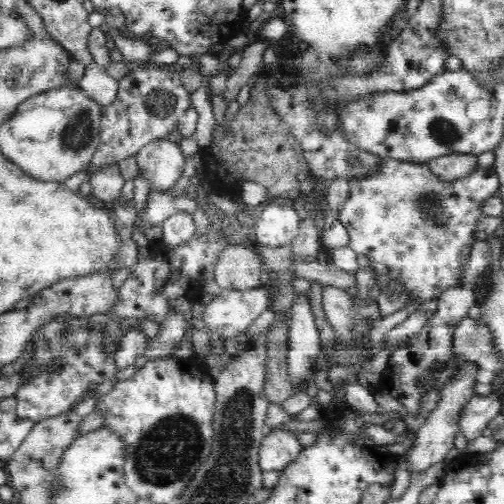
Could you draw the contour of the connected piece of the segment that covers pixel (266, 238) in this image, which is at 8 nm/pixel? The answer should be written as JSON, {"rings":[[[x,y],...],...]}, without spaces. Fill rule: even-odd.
{"rings":[[[270,203],[256,220],[253,241],[283,250],[298,236],[300,221],[294,208]]]}

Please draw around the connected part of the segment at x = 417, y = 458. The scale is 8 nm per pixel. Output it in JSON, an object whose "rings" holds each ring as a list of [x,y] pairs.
{"rings":[[[462,360],[465,362],[465,368],[461,373],[460,377],[457,377],[454,381],[451,382],[450,385],[445,387],[444,389],[440,389],[440,400],[438,400],[438,404],[436,404],[436,408],[432,408],[430,413],[425,415],[426,422],[420,426],[420,429],[416,433],[416,441],[410,450],[405,452],[405,466],[407,466],[409,470],[409,474],[413,472],[426,470],[429,466],[434,466],[434,464],[444,462],[446,458],[446,454],[455,447],[455,438],[460,433],[460,414],[463,413],[465,405],[468,404],[469,399],[472,399],[475,396],[474,387],[476,386],[476,377],[478,376],[477,371],[479,370],[478,364],[472,364],[467,360]]]}

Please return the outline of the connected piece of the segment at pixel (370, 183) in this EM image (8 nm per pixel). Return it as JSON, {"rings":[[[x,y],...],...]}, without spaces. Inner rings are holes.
{"rings":[[[385,159],[378,174],[349,182],[350,195],[339,212],[338,220],[349,234],[349,247],[356,254],[382,263],[389,280],[396,280],[408,290],[409,299],[438,298],[452,286],[462,286],[462,270],[474,244],[478,220],[483,217],[482,204],[488,197],[499,194],[500,179],[492,168],[480,168],[453,181],[444,181],[434,175],[426,164],[405,163]]]}

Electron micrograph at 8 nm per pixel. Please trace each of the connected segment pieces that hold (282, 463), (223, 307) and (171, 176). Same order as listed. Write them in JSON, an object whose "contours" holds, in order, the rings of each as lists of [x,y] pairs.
{"contours":[[[[266,432],[259,450],[259,465],[263,471],[282,471],[297,458],[302,449],[296,432]]],[[[265,285],[257,286],[254,289],[222,290],[220,295],[214,297],[203,310],[202,319],[205,326],[212,332],[219,334],[222,338],[234,337],[242,332],[246,332],[248,327],[264,312],[270,309],[272,299],[272,291]]],[[[160,138],[143,146],[134,155],[139,174],[150,184],[152,190],[168,190],[180,180],[185,168],[185,156],[179,143]]]]}

